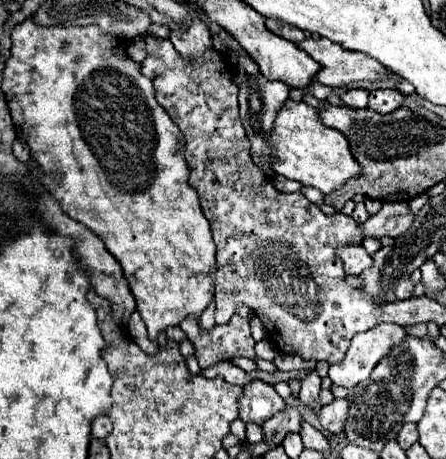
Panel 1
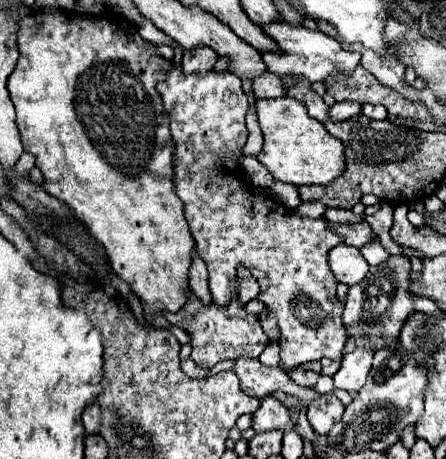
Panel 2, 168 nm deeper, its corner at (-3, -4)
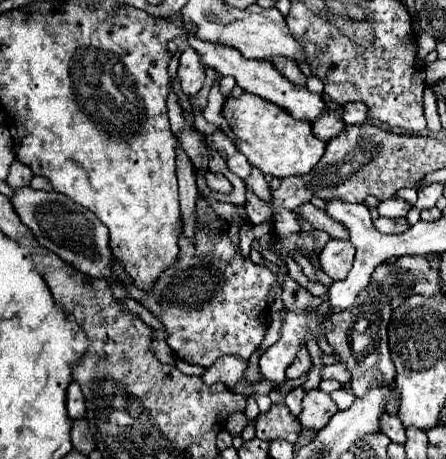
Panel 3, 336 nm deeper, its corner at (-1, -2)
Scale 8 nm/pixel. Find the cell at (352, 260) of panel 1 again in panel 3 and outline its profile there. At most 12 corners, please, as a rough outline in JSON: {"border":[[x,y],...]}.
{"border":[[332,239],[320,253],[322,271],[346,279],[354,245]]}

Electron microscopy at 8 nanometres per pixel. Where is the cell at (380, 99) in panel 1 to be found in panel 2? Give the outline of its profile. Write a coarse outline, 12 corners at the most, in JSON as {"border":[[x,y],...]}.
{"border":[[364,105],[362,115],[386,119],[388,111],[380,105]]}

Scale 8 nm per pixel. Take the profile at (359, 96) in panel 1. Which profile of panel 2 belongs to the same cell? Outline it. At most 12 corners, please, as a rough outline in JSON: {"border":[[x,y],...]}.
{"border":[[340,101],[330,107],[332,121],[356,117],[362,105]]}

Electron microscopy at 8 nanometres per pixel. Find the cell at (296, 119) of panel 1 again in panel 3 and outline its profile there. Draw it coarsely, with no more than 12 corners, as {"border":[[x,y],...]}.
{"border":[[252,93],[226,97],[236,149],[264,175],[304,175],[326,147]]}

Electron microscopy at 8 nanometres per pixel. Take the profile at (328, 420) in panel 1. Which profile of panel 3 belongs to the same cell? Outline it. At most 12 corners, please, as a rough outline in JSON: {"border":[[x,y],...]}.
{"border":[[306,391],[300,423],[320,431],[338,411],[328,393]]}

